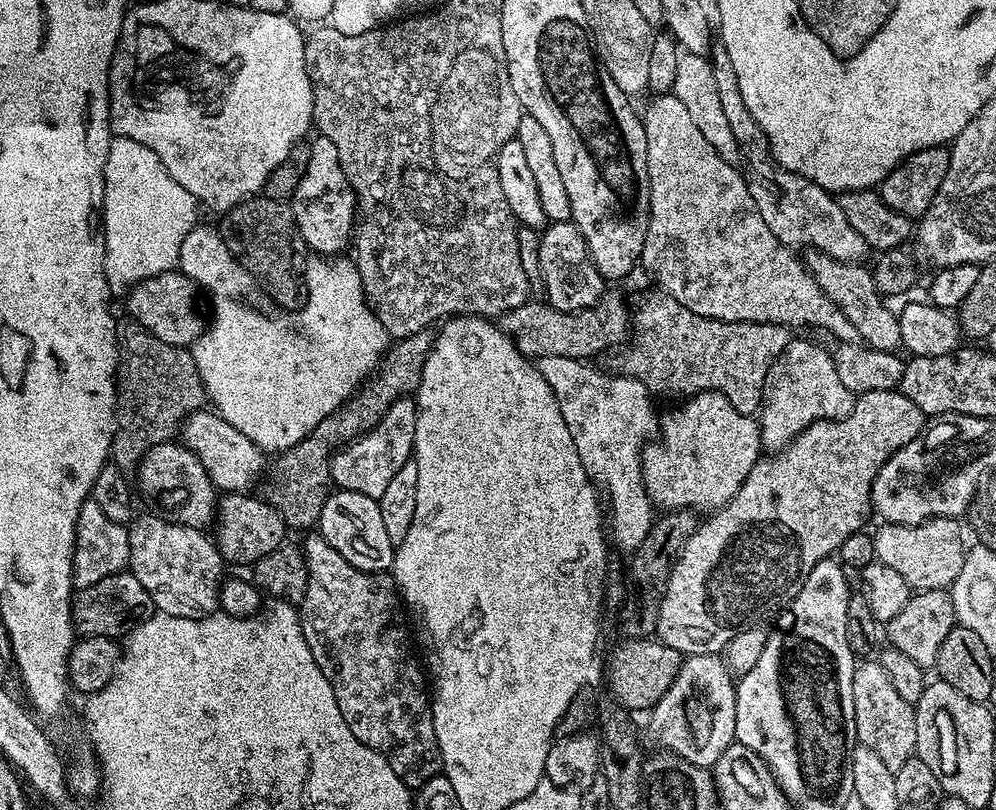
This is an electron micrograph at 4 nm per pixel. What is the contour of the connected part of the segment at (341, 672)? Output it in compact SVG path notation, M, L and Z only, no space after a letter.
M319 534L305 536L308 537L302 543L302 551L308 567L308 581L298 611L306 646L310 654L314 654L314 662L318 662L322 674L326 674L334 690L338 710L342 710L342 718L346 718L346 726L350 726L354 738L385 756L390 762L390 770L402 778L405 786L418 790L430 782L430 778L441 775L442 765L438 738L434 734L426 672L414 647L413 637L412 640L408 637L409 621L402 607L396 581L388 572L363 572L350 566L350 562L346 562L346 558L342 558L342 554L338 554L338 550L334 550L334 546L330 546L330 542L326 542Z

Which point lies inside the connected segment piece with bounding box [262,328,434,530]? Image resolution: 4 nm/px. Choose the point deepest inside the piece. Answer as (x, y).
(298, 484)

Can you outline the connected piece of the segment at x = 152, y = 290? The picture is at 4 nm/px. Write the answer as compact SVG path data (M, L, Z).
M179 270L163 272L154 278L146 278L126 293L128 300L127 315L137 320L154 338L162 338L162 342L170 342L170 346L188 348L196 343L196 339L204 333L206 320L200 317L200 308L196 305L198 286L190 277Z

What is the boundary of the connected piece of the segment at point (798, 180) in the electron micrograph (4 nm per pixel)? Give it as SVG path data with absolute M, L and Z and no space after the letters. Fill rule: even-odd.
M716 46L710 53L710 59L714 82L718 82L722 110L730 122L730 130L734 130L734 138L740 143L748 189L758 206L758 214L762 214L762 222L770 226L770 234L793 250L815 250L851 264L863 261L863 256L870 252L868 244L842 214L837 197L802 174L786 170L769 152L766 134L758 122L754 122L750 110L746 110L746 102L742 102L742 90L738 90L738 78L734 78L734 66L730 66L730 54L726 54L722 46Z

